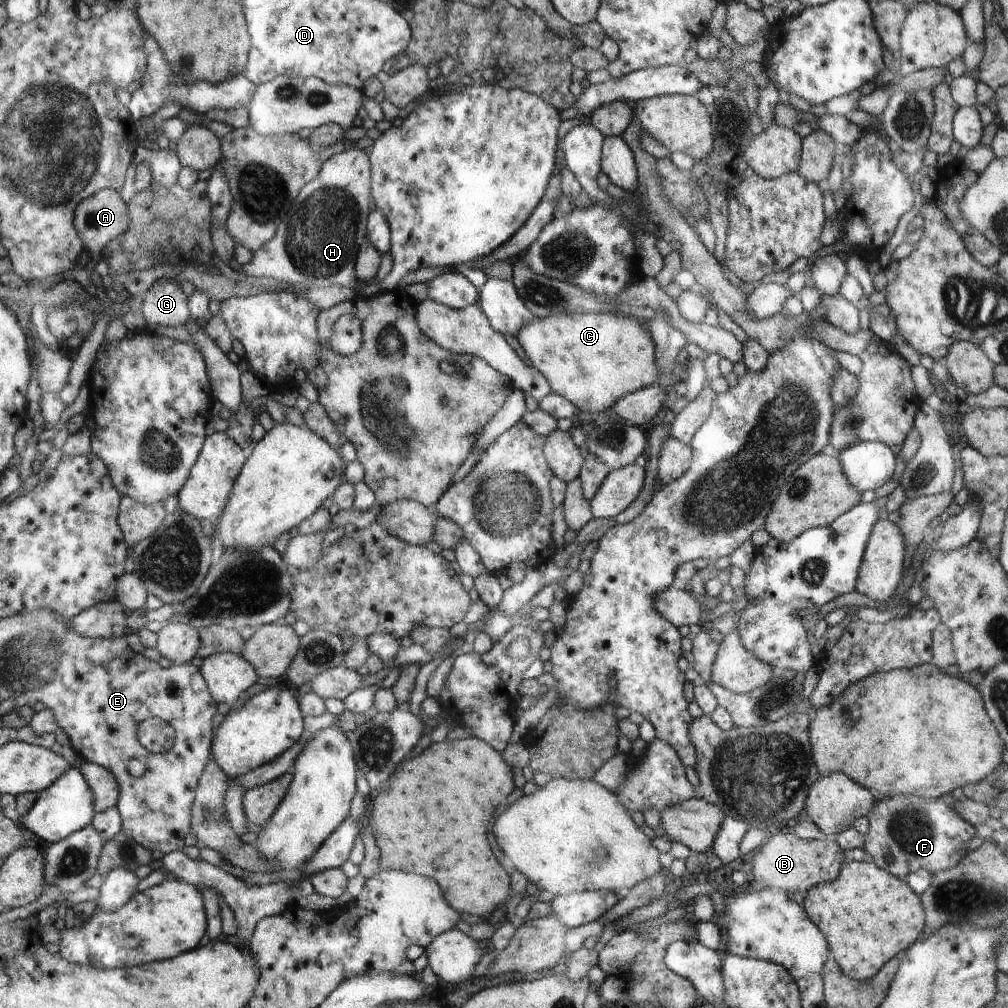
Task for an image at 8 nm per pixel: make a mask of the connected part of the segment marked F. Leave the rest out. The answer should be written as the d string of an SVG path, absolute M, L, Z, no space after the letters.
M902 794L894 797L879 797L876 806L867 816L870 821L870 831L865 835L862 848L867 853L869 861L904 881L907 875L919 871L920 868L932 874L935 871L956 867L962 850L966 850L968 840L974 836L974 825L970 826L955 812L955 809L952 809L954 801L955 798L931 800Z

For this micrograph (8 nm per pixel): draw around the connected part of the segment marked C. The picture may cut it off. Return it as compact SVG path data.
M621 313L554 314L522 328L516 340L532 361L533 368L538 369L550 384L551 391L572 402L578 412L586 414L614 407L632 392L655 385L661 374L650 330L638 319Z

